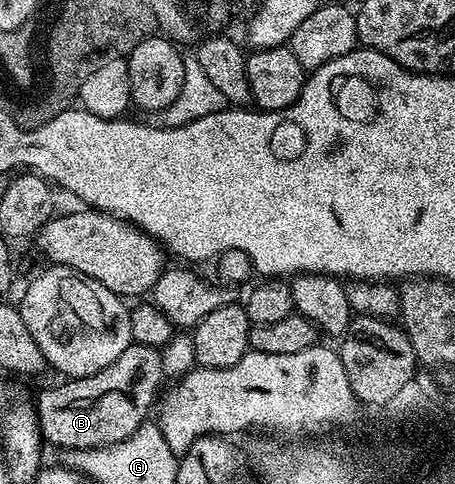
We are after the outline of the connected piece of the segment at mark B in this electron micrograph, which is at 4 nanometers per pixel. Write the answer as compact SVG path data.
M133 342L106 368L39 394L34 405L41 437L64 450L100 448L126 441L147 421L149 407L155 405L165 378L161 349Z

